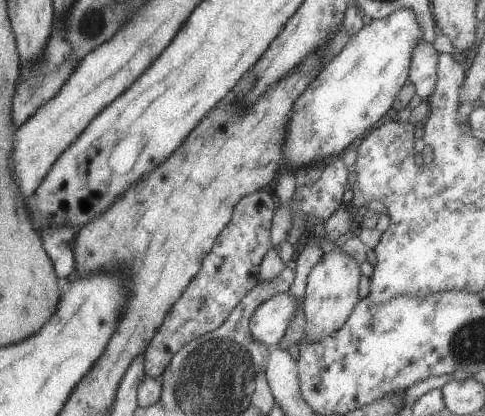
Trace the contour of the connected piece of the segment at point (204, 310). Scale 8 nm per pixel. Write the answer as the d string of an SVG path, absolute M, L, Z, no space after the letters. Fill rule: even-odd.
M268 189L258 190L244 196L233 207L230 219L226 227L216 236L210 251L204 256L198 273L190 279L190 283L182 292L182 295L172 304L163 322L148 342L144 351L144 377L160 378L165 367L170 363L171 357L185 343L196 339L205 333L214 331L230 315L232 308L250 291L258 281L258 265L262 257L272 250L270 245L270 221L274 215L274 199L268 193Z

